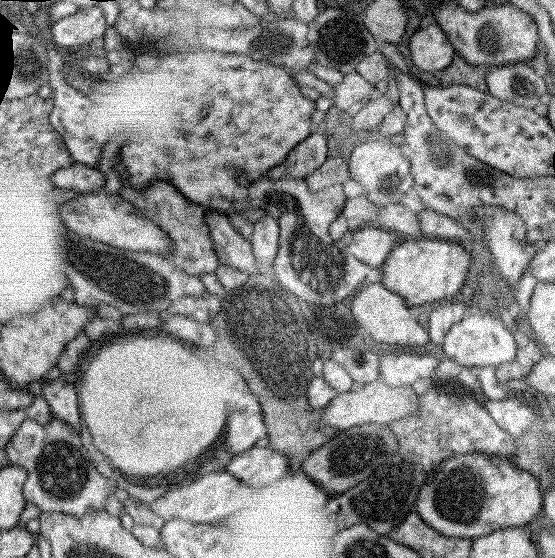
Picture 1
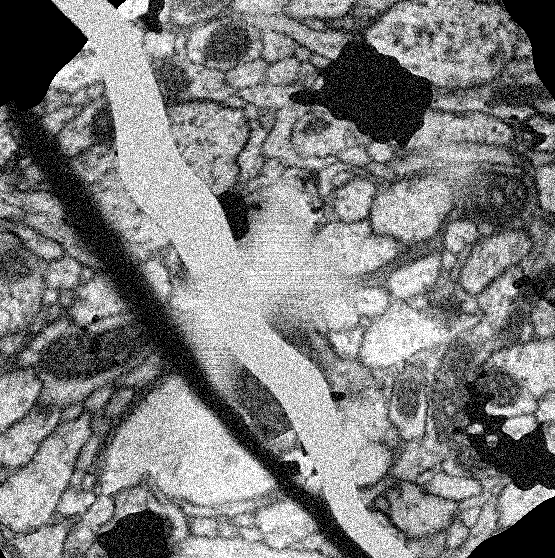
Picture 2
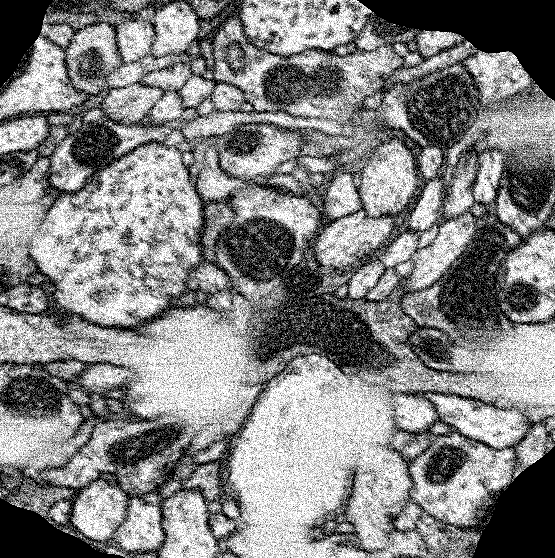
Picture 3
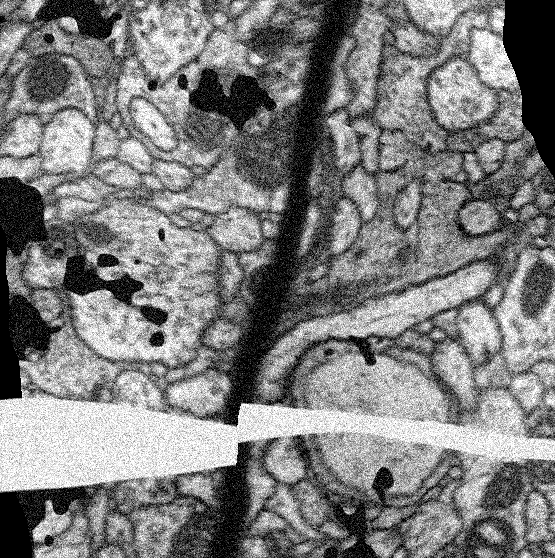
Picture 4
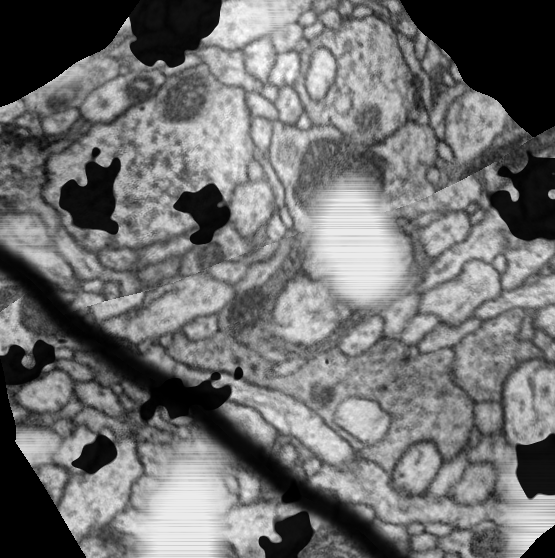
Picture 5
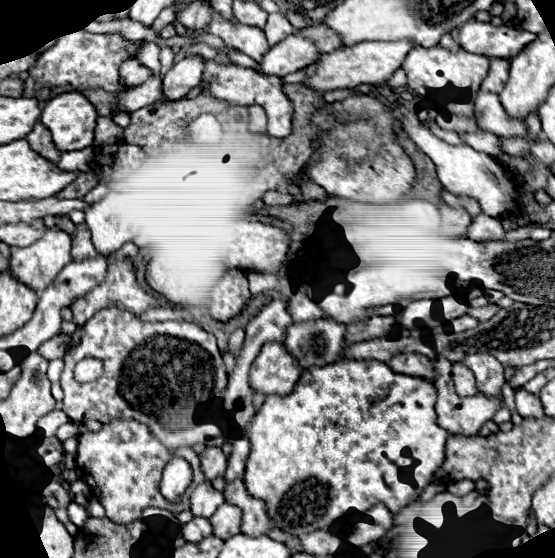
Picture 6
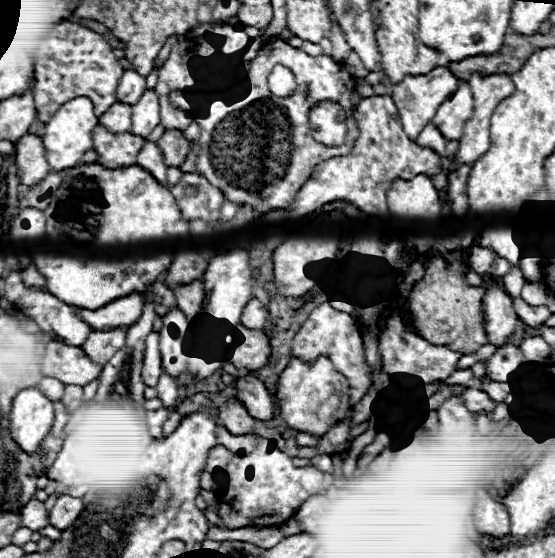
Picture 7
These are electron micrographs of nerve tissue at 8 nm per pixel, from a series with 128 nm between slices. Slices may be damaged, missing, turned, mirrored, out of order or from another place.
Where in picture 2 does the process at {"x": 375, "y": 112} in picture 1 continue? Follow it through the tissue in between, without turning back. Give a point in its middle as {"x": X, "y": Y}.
{"x": 278, "y": 146}

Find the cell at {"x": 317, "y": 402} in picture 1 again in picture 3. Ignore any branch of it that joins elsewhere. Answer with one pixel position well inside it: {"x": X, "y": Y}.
{"x": 381, "y": 291}

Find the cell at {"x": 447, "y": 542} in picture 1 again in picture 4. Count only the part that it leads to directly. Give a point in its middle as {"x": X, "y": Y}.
{"x": 509, "y": 123}

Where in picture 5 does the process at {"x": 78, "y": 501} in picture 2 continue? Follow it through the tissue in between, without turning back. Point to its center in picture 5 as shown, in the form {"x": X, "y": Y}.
{"x": 93, "y": 393}

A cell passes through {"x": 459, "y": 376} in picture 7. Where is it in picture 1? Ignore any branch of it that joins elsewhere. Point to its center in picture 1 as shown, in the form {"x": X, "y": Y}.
{"x": 216, "y": 548}

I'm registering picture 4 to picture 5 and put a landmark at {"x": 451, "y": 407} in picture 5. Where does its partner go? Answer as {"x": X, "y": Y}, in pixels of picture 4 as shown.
{"x": 429, "y": 162}

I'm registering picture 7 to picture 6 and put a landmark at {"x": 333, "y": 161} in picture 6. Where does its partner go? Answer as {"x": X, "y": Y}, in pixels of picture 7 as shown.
{"x": 338, "y": 375}

